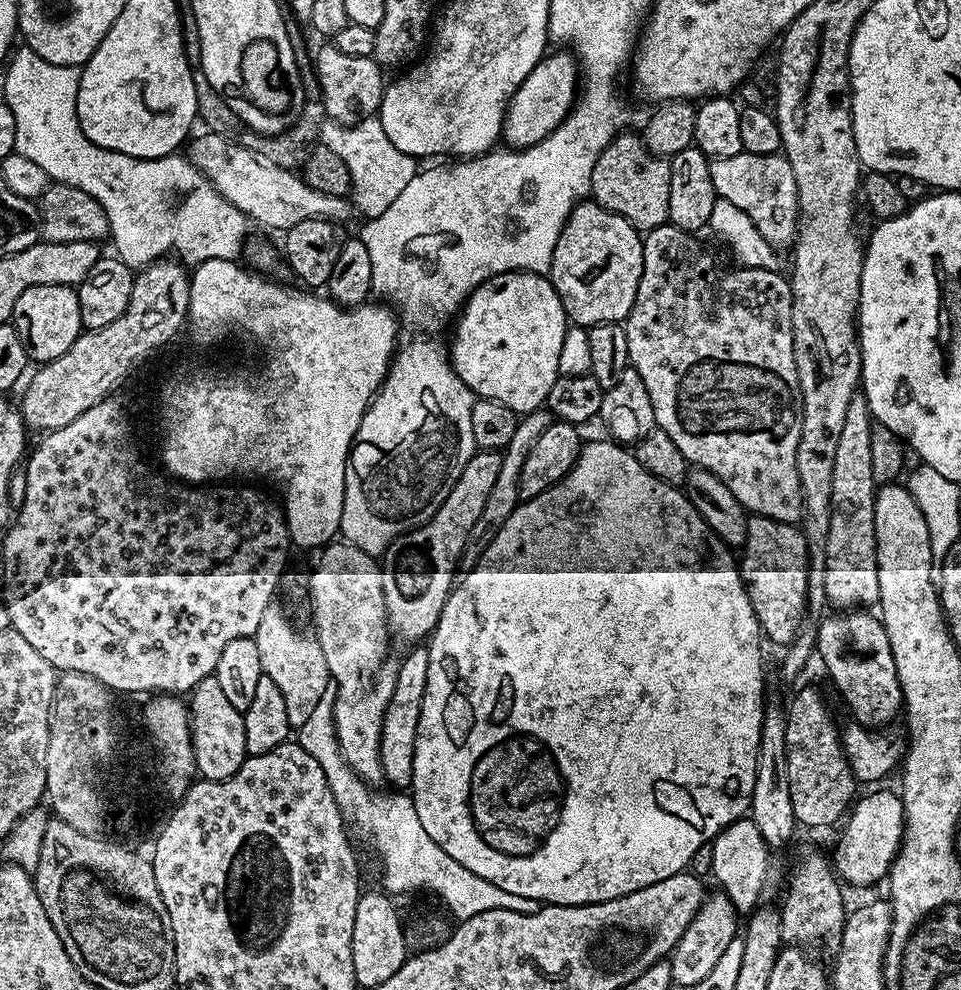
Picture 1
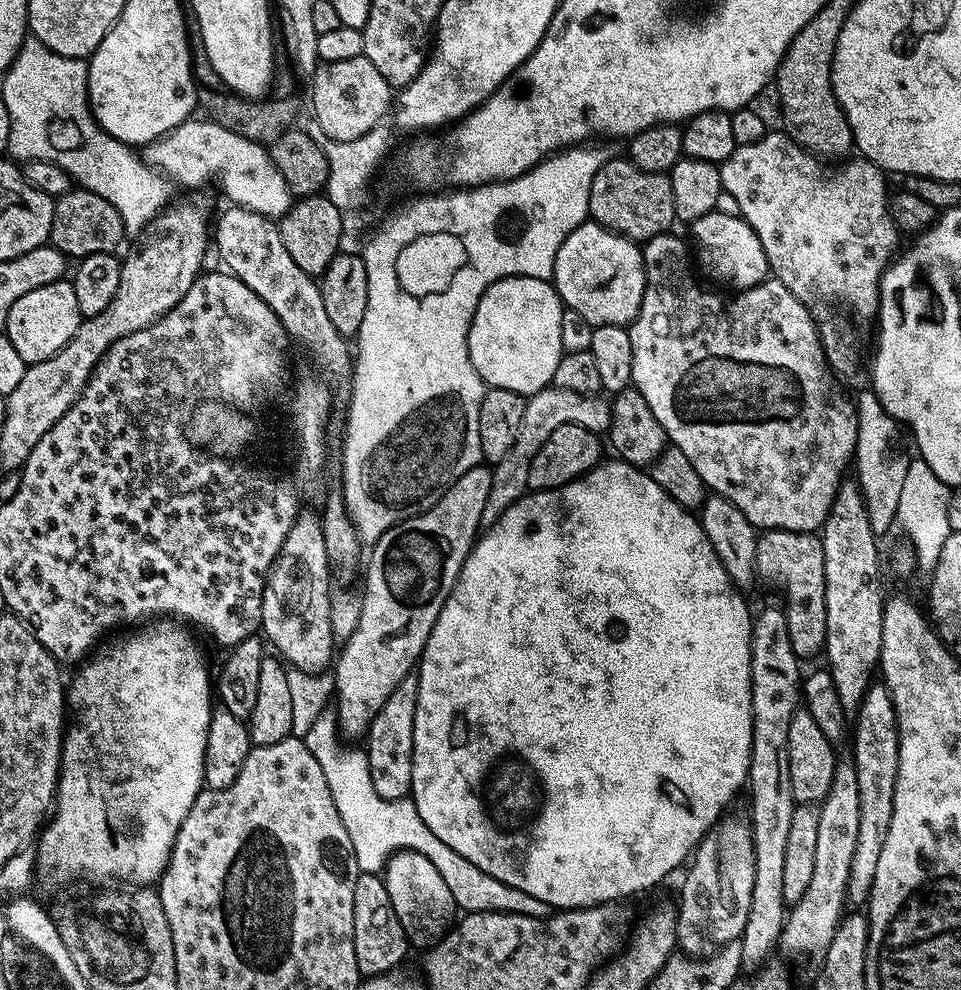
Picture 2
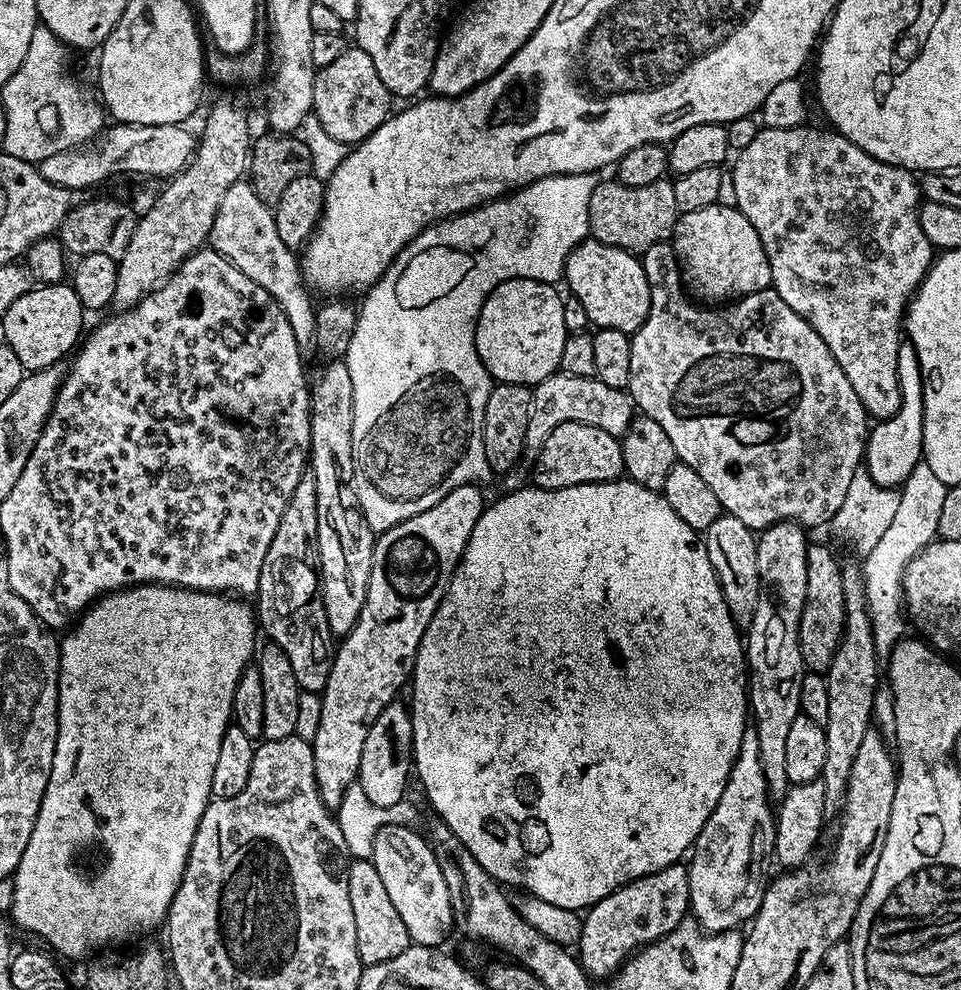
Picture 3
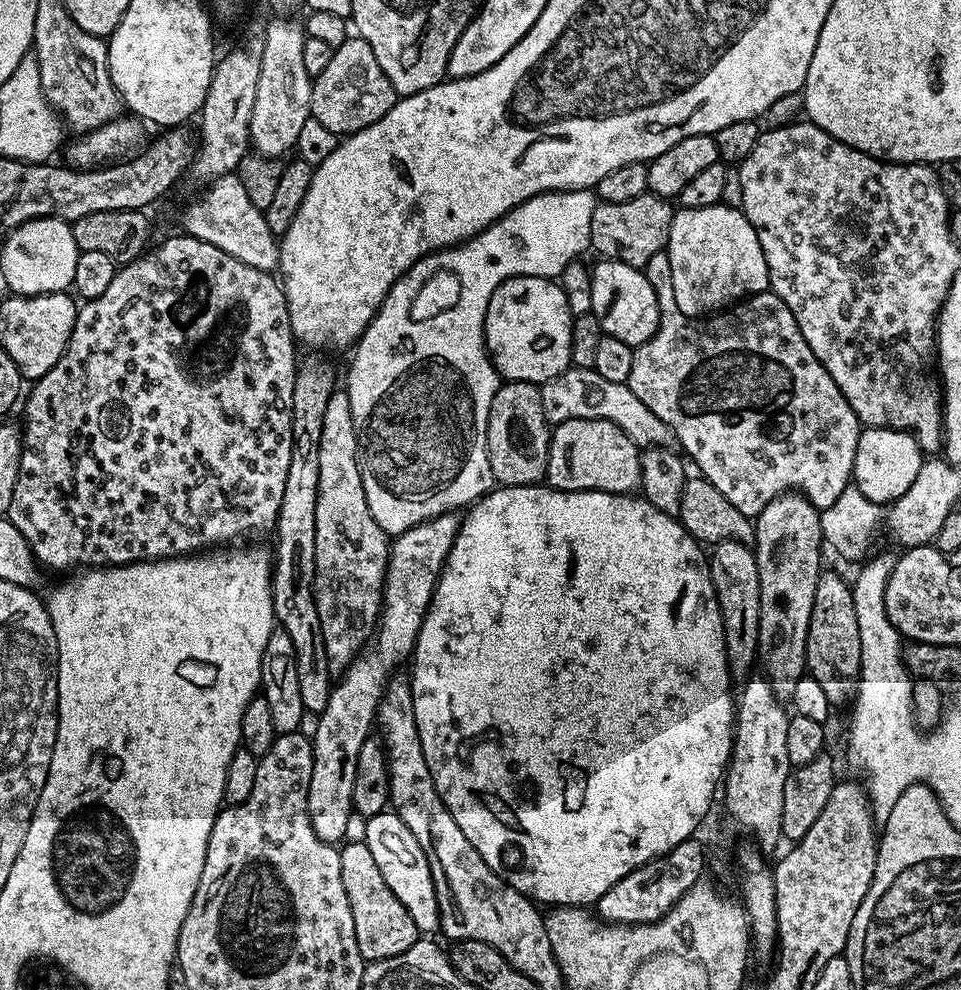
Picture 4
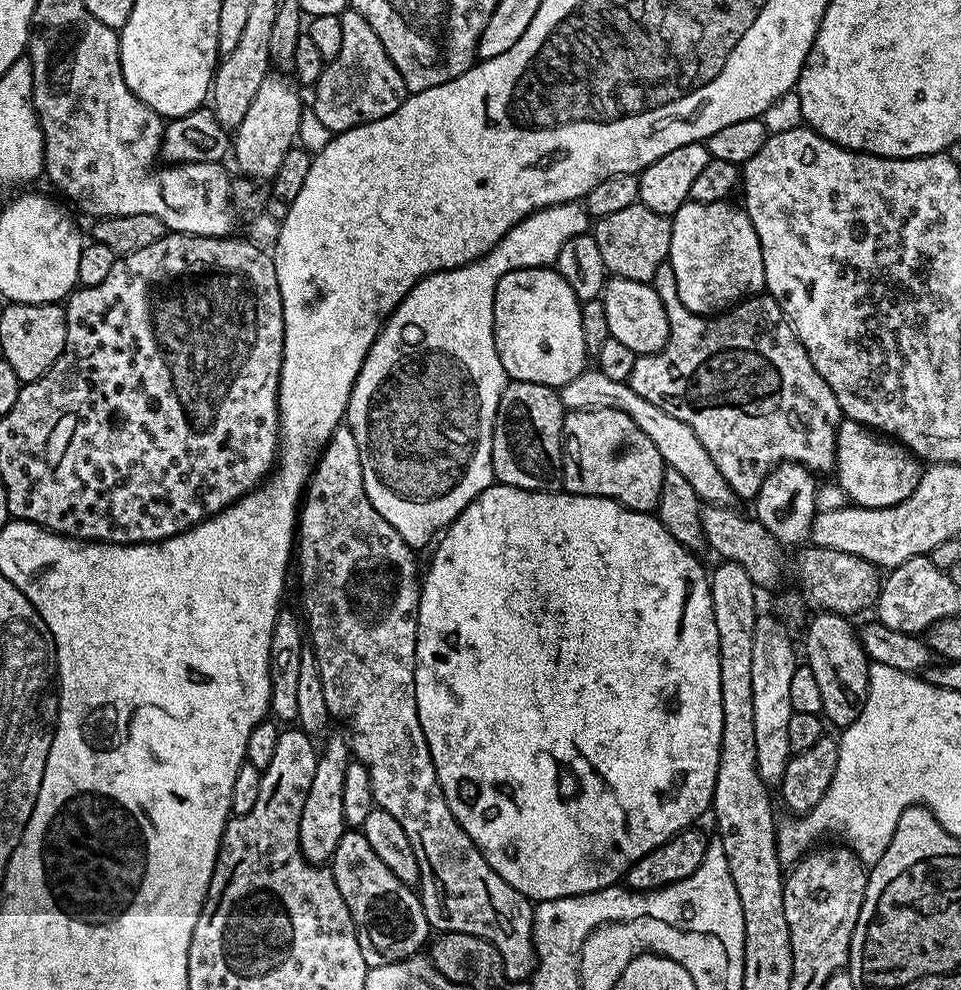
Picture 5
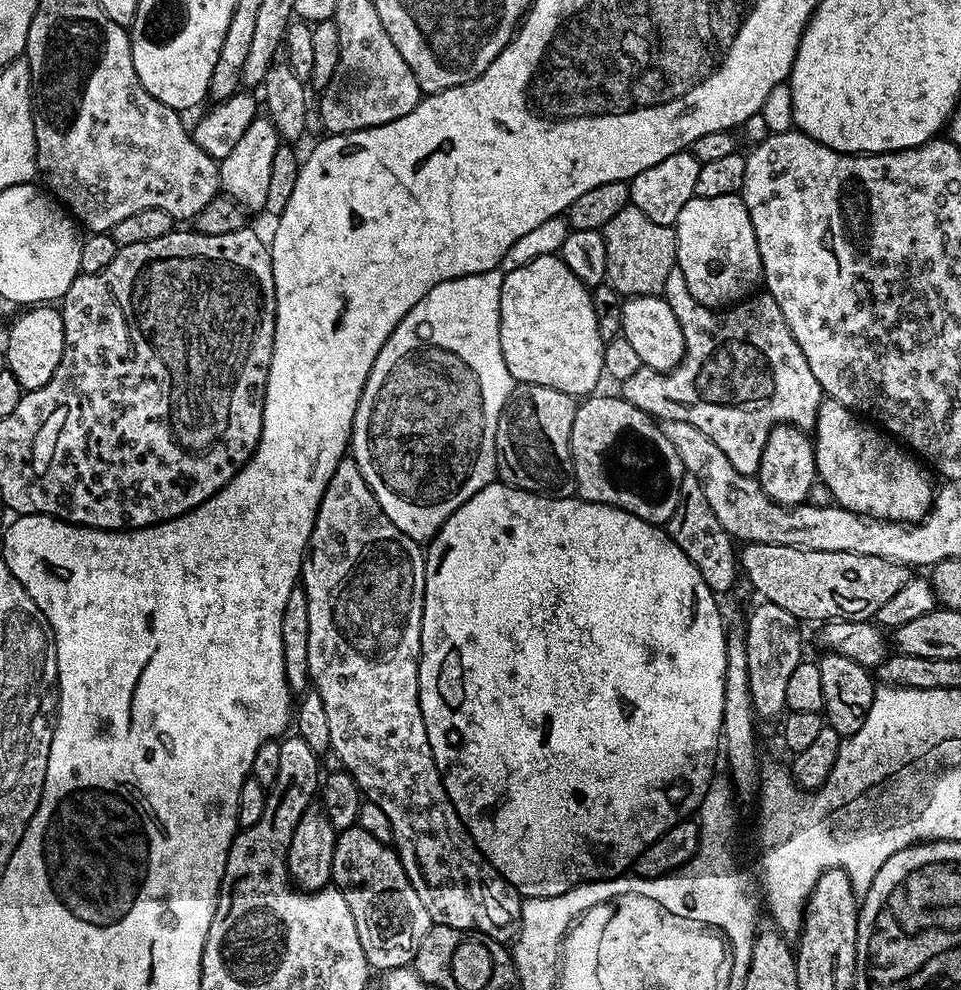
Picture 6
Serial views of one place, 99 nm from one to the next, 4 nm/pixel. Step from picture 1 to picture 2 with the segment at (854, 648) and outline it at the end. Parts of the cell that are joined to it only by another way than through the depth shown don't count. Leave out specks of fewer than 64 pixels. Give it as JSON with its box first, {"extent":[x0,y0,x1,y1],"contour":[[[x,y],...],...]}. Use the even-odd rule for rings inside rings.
{"extent":[847,682,898,905],"contour":[[[874,682],[868,688],[859,708],[854,713],[854,732],[856,737],[852,740],[852,753],[850,759],[856,766],[858,774],[858,790],[860,791],[860,809],[862,810],[862,822],[858,826],[858,846],[854,846],[854,862],[850,866],[850,882],[848,883],[847,903],[863,905],[868,899],[868,893],[872,891],[874,882],[874,870],[878,870],[878,854],[882,854],[882,842],[884,835],[888,833],[888,823],[892,817],[894,806],[894,786],[898,778],[898,718],[894,710],[892,695],[882,682]]]}

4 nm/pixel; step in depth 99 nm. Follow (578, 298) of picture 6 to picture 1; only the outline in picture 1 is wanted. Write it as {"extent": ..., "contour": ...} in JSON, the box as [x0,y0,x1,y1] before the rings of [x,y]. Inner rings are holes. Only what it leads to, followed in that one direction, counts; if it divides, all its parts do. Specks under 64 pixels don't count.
{"extent":[450,272,570,414],"contour":[[[503,272],[486,282],[482,282],[468,296],[468,302],[459,313],[455,324],[456,337],[453,338],[452,344],[450,340],[450,363],[454,371],[458,374],[458,378],[462,378],[462,382],[466,382],[466,386],[473,394],[481,400],[497,400],[498,402],[502,402],[502,406],[514,410],[517,414],[535,412],[547,401],[550,394],[550,386],[554,386],[558,373],[558,354],[562,351],[562,338],[570,326],[570,321],[564,314],[562,302],[554,290],[551,279],[547,275],[534,272]]]}

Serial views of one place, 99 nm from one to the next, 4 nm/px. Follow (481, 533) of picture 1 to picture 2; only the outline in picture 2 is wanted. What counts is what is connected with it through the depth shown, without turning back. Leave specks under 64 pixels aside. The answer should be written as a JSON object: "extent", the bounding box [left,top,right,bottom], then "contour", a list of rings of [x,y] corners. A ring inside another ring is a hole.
{"extent":[481,386,612,526],"contour":[[[549,386],[525,399],[522,423],[518,425],[518,438],[510,454],[506,454],[506,458],[502,458],[491,469],[490,495],[486,498],[486,506],[482,506],[481,525],[490,526],[498,522],[498,518],[502,518],[502,514],[510,510],[514,502],[518,502],[526,495],[529,491],[528,467],[530,462],[534,454],[542,450],[542,442],[546,442],[546,438],[550,438],[550,434],[554,434],[558,426],[573,424],[597,434],[607,433],[612,426],[612,406],[607,399],[603,400],[603,398],[605,399],[600,394],[579,396],[574,390],[562,390]]]}

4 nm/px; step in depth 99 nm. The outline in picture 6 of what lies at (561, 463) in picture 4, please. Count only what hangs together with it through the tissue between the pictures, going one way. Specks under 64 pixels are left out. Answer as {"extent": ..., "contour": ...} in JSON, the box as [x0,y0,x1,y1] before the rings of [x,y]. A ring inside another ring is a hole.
{"extent":[572,394,686,525],"contour":[[[619,394],[585,396],[577,403],[572,427],[572,461],[576,475],[576,496],[589,504],[609,504],[626,510],[651,524],[667,525],[669,518],[678,510],[678,498],[682,478],[686,475],[678,450],[670,446],[663,427],[638,406],[626,402]]]}

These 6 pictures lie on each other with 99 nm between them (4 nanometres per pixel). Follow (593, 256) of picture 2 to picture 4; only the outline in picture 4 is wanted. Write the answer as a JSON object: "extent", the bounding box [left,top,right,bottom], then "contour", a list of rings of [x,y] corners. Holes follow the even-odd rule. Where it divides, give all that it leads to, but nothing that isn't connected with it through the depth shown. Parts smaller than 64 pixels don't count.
{"extent":[591,258,660,350],"contour":[[[603,258],[595,262],[597,264],[591,265],[591,313],[598,318],[604,335],[618,338],[618,342],[626,342],[634,350],[639,344],[645,344],[658,330],[660,311],[654,286],[650,286],[644,271],[634,266],[626,266],[626,262]]]}

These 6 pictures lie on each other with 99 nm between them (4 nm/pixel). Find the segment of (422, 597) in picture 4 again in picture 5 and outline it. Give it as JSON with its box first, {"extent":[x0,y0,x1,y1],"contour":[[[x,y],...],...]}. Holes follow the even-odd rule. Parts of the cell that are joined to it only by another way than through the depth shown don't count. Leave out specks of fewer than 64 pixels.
{"extent":[298,735,350,866],"contour":[[[329,735],[324,748],[319,749],[314,770],[314,782],[310,782],[310,794],[302,805],[302,818],[298,822],[300,849],[311,864],[324,866],[331,861],[338,842],[346,831],[342,814],[342,781],[346,778],[346,766],[350,762],[350,745],[343,735]]]}

